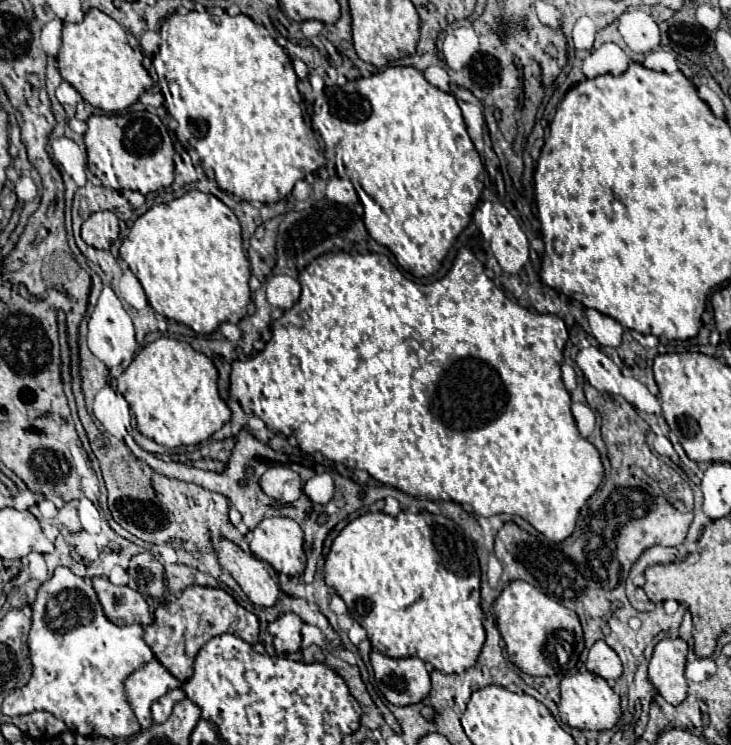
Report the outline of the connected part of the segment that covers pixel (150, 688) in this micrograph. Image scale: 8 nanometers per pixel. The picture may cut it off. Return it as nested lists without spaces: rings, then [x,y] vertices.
[[[152,659],[150,663],[142,665],[138,671],[134,671],[126,683],[126,699],[142,725],[142,729],[148,729],[152,725],[152,715],[150,715],[150,705],[154,699],[166,695],[174,687],[182,685],[174,675],[170,675],[158,659]]]

